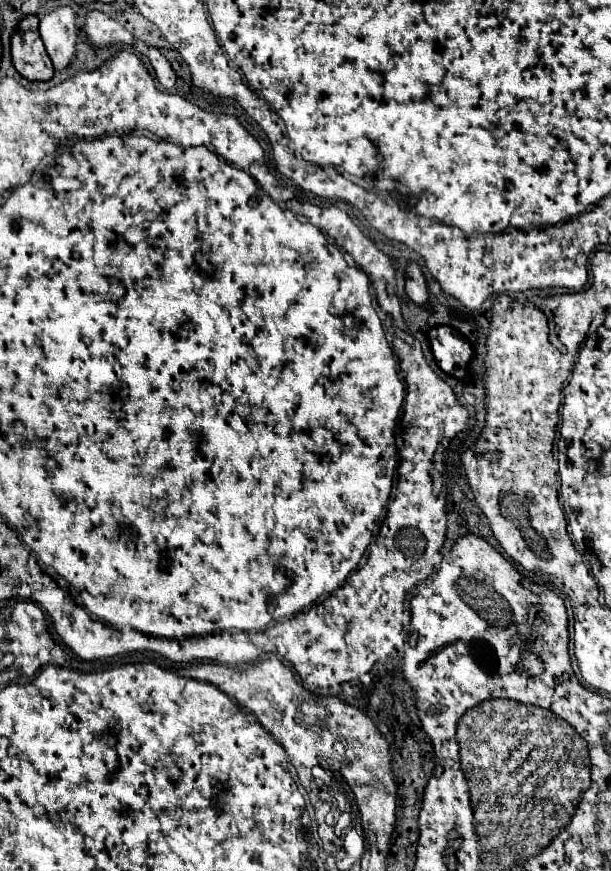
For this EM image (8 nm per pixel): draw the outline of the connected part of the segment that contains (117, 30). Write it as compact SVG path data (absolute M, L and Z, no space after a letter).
M88 11L86 13L86 21L84 21L84 31L88 33L90 41L94 45L106 47L112 45L116 41L122 41L126 45L132 45L132 35L130 31L126 31L120 23L112 21L108 15L100 13L100 11Z

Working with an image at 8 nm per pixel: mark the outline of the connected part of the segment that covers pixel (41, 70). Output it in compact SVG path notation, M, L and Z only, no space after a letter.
M22 17L12 35L12 63L16 71L30 81L48 81L54 75L52 61L38 33L38 17Z

